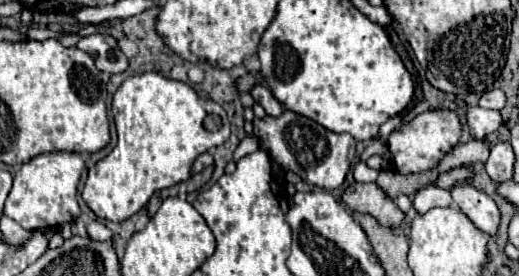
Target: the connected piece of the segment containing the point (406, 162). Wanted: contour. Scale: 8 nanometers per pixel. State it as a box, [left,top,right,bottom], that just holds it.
[388,111,460,173]

